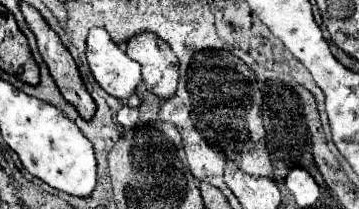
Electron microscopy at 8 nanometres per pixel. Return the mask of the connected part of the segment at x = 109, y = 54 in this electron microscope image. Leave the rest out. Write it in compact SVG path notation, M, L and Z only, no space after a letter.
M90 29L86 37L86 59L98 85L116 99L128 99L140 83L140 65L110 41L104 29Z

